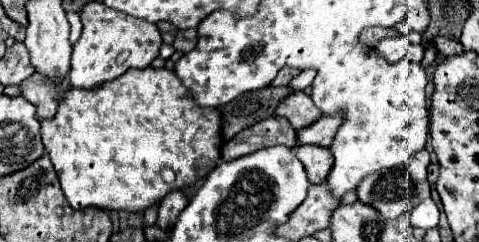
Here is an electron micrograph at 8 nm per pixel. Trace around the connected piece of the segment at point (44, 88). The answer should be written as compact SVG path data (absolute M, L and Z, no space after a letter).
M32 74L26 82L22 82L22 86L20 86L22 94L24 94L26 100L36 104L38 120L54 118L54 114L58 110L56 96L62 92L66 82L68 82L68 78L62 84L54 84L48 78L44 78L42 74Z

